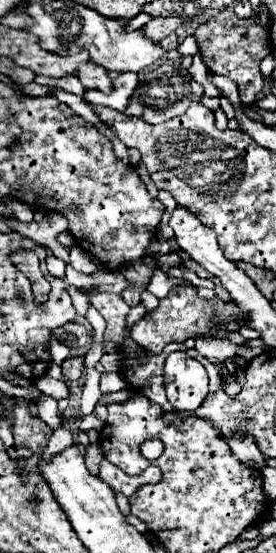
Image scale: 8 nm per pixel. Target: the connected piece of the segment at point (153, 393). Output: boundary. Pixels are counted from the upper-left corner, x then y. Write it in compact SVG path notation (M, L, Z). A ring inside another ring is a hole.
M172 342L158 356L148 354L148 356L142 356L142 358L126 358L128 368L124 370L126 380L130 382L134 392L146 394L146 398L150 398L152 402L162 404L162 408L166 412L171 411L172 405L166 398L166 392L164 392L164 362L166 362L166 356L176 352L176 350L188 352L184 344Z

